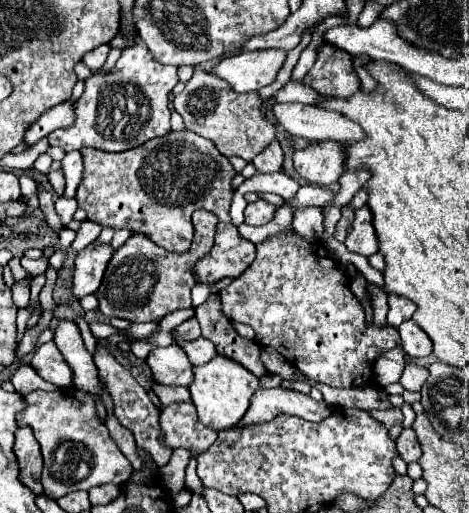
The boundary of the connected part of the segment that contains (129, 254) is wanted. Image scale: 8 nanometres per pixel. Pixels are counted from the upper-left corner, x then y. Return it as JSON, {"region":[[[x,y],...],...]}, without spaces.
{"region":[[[196,210],[192,214],[192,223],[195,228],[191,250],[185,254],[167,252],[161,246],[153,244],[143,234],[133,234],[109,260],[107,270],[103,274],[103,282],[95,292],[99,300],[99,310],[107,318],[125,318],[129,322],[159,322],[163,316],[191,308],[191,288],[197,284],[193,278],[193,264],[209,254],[217,218],[207,210]]]}

